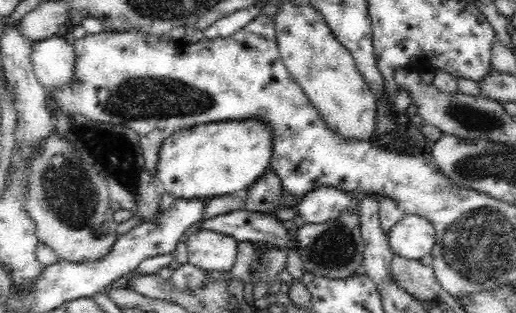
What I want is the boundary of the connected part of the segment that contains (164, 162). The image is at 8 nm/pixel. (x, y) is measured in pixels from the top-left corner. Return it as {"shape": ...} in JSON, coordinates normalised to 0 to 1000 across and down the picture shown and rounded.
{"shape":[[[512,380],[432,387],[349,415],[310,466],[302,569],[341,636],[434,629],[483,601],[523,543],[527,412]]]}

